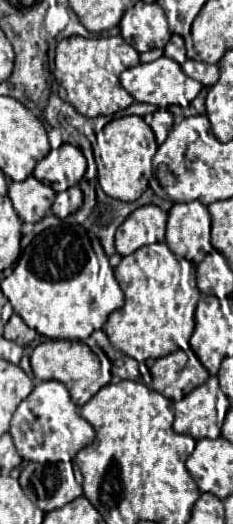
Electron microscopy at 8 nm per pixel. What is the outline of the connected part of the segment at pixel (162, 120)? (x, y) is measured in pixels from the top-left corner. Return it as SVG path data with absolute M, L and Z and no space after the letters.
M159 108L153 113L149 125L151 125L151 129L153 129L159 145L167 139L167 133L173 127L173 123L175 123L175 119L173 119L173 115L166 108Z

